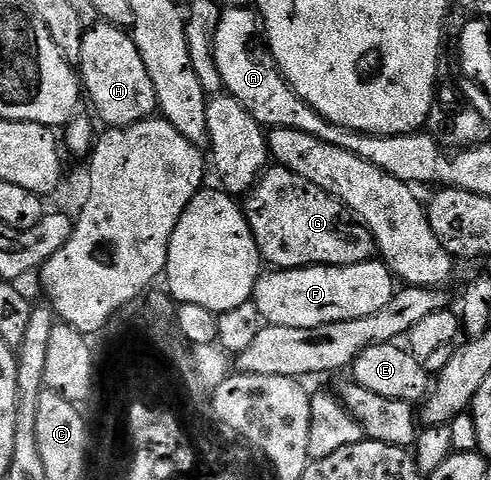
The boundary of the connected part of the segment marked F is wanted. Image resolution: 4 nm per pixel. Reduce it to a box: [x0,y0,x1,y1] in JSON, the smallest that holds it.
[252,259,396,329]

